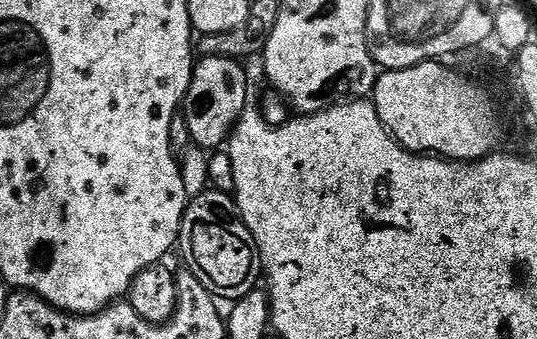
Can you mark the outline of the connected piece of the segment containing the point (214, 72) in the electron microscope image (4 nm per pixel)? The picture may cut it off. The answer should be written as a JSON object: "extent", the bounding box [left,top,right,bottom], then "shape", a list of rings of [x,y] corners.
{"extent":[184,58,248,152],"shape":[[[202,58],[195,65],[194,75],[184,99],[184,113],[191,143],[201,146],[207,152],[213,152],[218,145],[225,143],[230,137],[230,131],[238,123],[243,112],[248,109],[246,102],[246,74],[242,71],[243,63],[232,58]]]}

